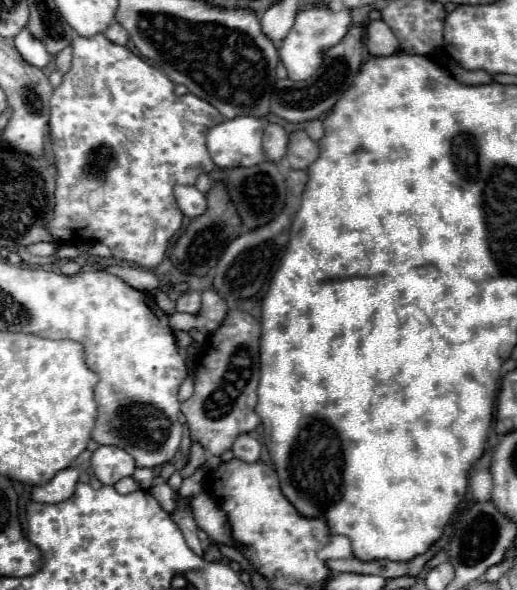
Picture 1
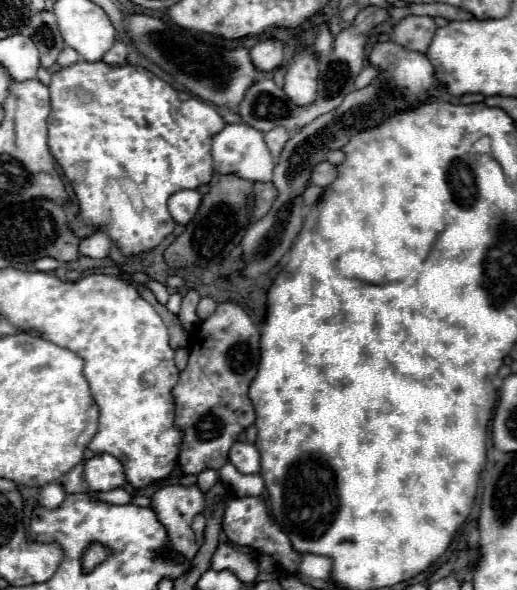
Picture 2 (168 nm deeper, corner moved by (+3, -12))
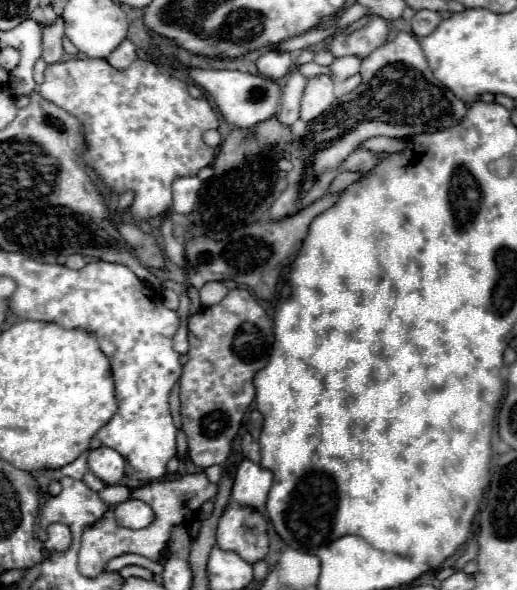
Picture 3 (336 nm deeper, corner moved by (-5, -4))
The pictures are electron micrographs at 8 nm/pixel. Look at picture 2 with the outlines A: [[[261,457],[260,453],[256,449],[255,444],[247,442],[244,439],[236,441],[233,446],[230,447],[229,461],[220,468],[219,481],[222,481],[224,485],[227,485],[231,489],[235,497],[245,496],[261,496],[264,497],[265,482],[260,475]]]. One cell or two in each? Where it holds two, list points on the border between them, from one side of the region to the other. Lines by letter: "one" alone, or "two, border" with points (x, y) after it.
A: two, border (229, 460), (239, 471), (258, 473)

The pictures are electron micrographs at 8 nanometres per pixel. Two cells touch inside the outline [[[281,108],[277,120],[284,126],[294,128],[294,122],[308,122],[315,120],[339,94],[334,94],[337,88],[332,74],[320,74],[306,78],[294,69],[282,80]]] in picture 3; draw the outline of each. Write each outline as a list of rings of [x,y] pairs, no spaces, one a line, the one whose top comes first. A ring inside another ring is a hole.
[[[294,69],[282,80],[281,108],[277,120],[284,126],[294,128],[294,122],[300,122],[301,98],[307,78]]]
[[[332,74],[307,78],[301,98],[300,122],[315,120],[337,100],[339,94],[334,94],[334,87],[337,88],[337,84]]]

